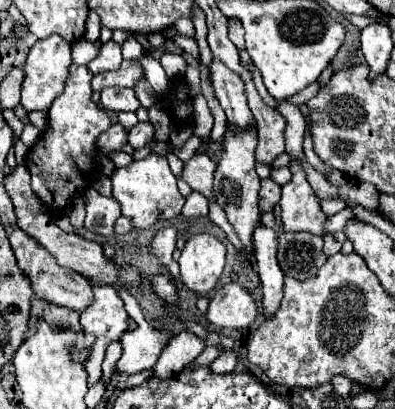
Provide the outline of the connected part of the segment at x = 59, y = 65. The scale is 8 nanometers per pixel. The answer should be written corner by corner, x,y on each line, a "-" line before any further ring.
57,34
45,40
37,40
33,48
29,50
27,62
23,68
25,78
21,86
21,106
27,112
49,110
51,102
63,92
63,82
67,80
67,66
71,66
71,44
69,42
63,42
63,38
59,38

